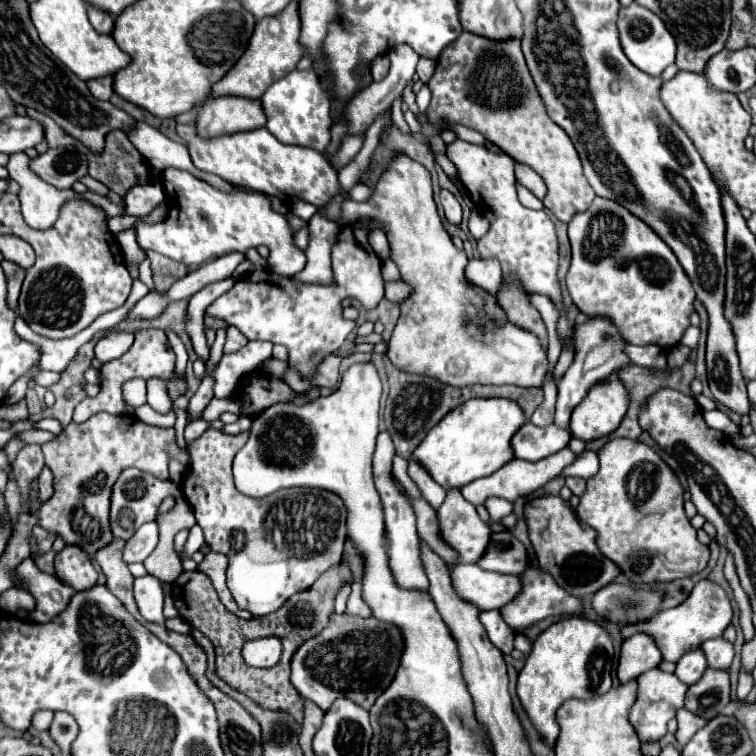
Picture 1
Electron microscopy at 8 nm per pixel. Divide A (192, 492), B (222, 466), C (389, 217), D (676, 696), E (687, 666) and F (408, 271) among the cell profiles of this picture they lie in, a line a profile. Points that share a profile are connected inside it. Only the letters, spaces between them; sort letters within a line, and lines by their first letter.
A B
C F
D
E

